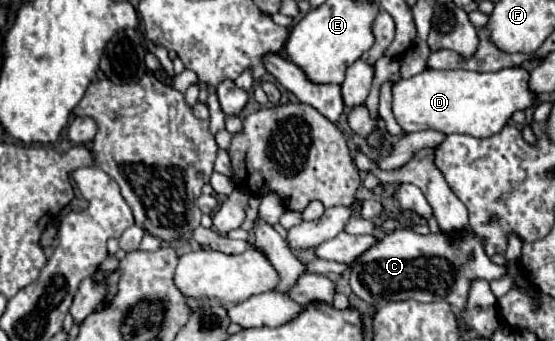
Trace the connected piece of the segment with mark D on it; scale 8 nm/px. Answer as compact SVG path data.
M524 67L500 69L496 73L426 69L392 85L392 111L406 133L436 129L444 135L466 133L472 137L490 137L496 135L516 111L526 111L538 103L538 95L530 91L528 83L530 73Z

